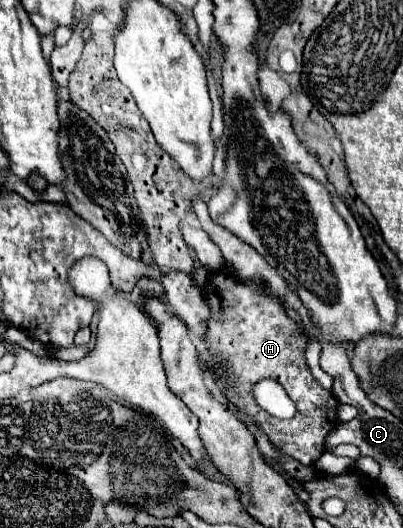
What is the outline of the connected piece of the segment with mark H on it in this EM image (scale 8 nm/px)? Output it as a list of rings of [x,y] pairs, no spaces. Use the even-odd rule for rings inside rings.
[[[228,270],[210,272],[204,288],[206,302],[212,310],[212,316],[206,322],[206,362],[214,374],[214,384],[220,396],[240,414],[250,414],[256,426],[268,434],[272,446],[282,450],[278,452],[280,456],[290,456],[302,466],[312,468],[324,452],[328,432],[336,426],[338,400],[330,390],[324,390],[316,382],[306,366],[306,332],[286,316],[284,304],[278,298],[266,296],[258,286],[262,284],[256,278],[240,280]],[[262,378],[276,378],[284,386],[298,408],[298,416],[276,420],[266,412],[266,418],[262,418],[262,408],[252,396],[252,386]]]

